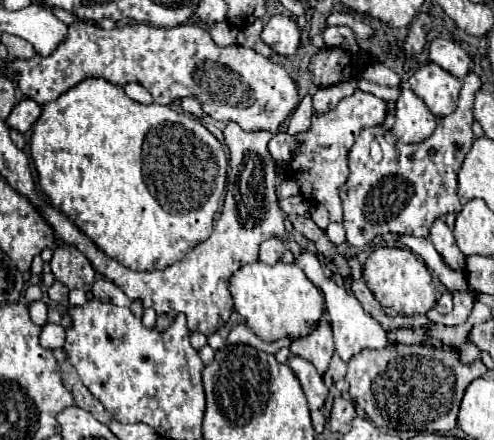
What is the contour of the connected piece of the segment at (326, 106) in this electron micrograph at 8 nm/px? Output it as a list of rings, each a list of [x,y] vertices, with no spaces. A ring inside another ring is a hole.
[[[331,88],[317,90],[313,96],[313,114],[325,114],[327,110],[331,110]]]

